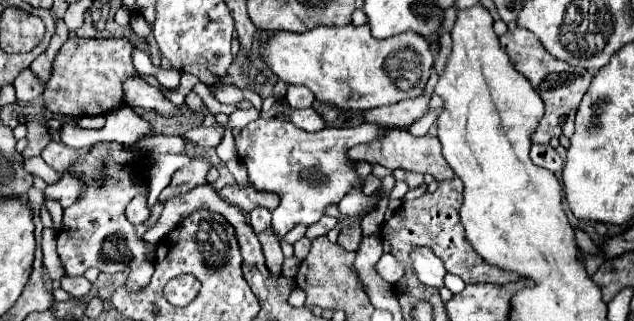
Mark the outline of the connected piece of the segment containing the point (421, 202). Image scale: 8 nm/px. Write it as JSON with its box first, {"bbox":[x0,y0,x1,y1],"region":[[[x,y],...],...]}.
{"bbox":[381,177,521,283],"region":[[[459,177],[451,181],[441,181],[437,191],[425,193],[419,199],[405,201],[397,213],[381,225],[381,239],[391,243],[391,255],[405,265],[405,269],[411,271],[409,263],[409,253],[411,249],[425,245],[431,247],[435,255],[439,255],[445,263],[447,273],[459,275],[465,283],[511,283],[511,281],[521,281],[521,275],[513,275],[511,271],[505,271],[501,267],[493,267],[485,263],[477,253],[473,253],[473,247],[469,247],[469,241],[465,239],[465,229],[461,227],[459,221],[459,209],[463,203],[463,183]]]}

